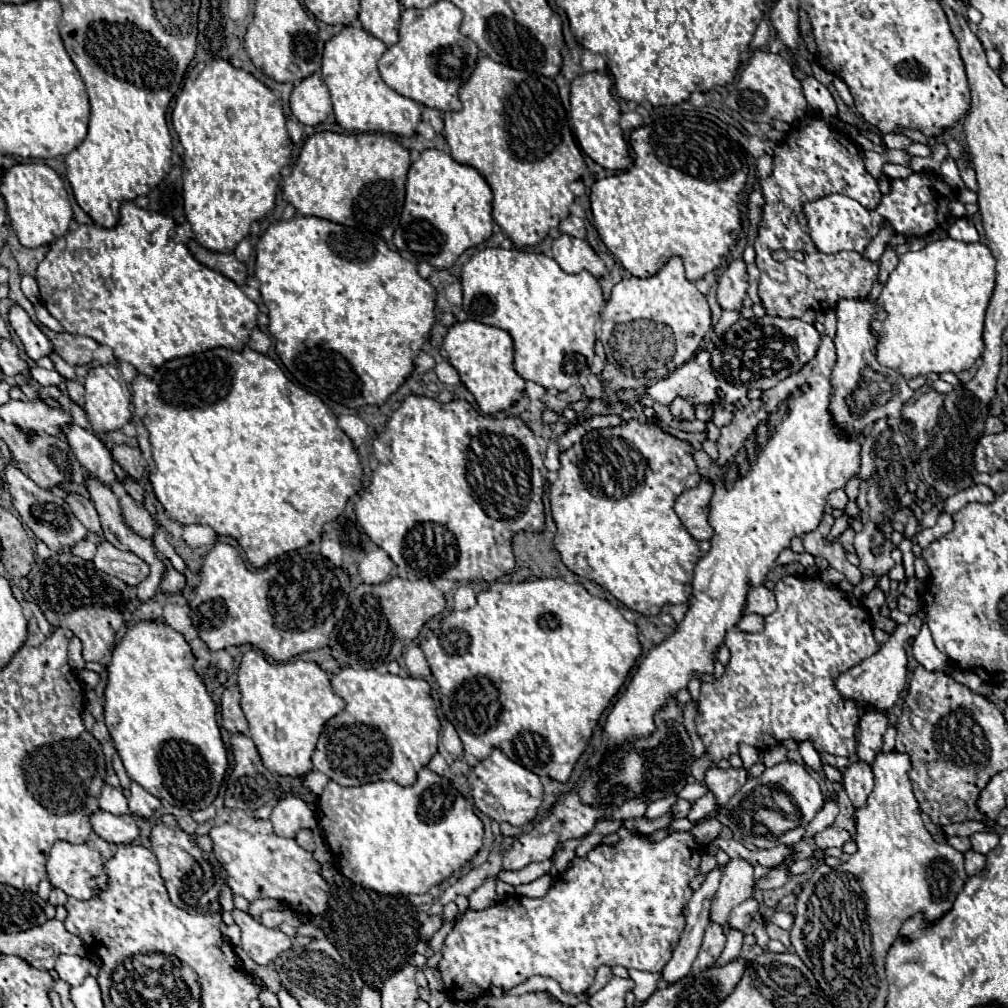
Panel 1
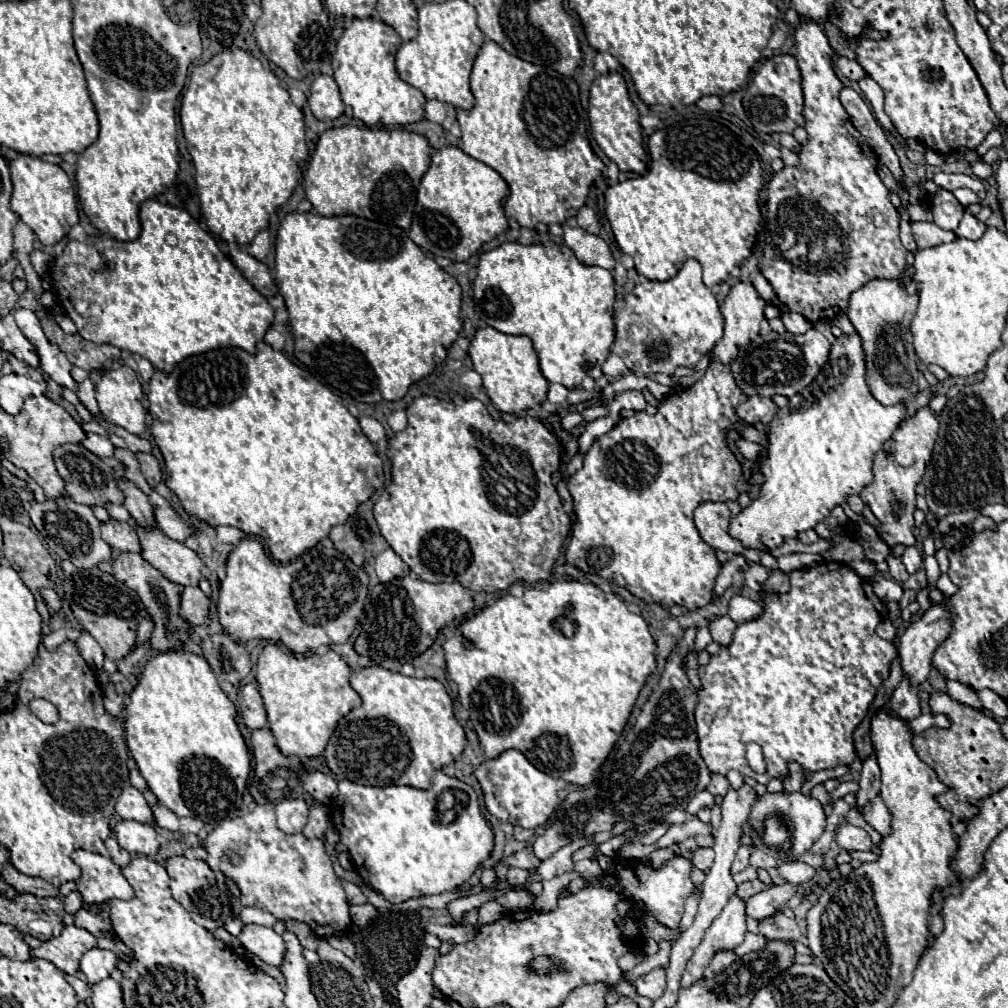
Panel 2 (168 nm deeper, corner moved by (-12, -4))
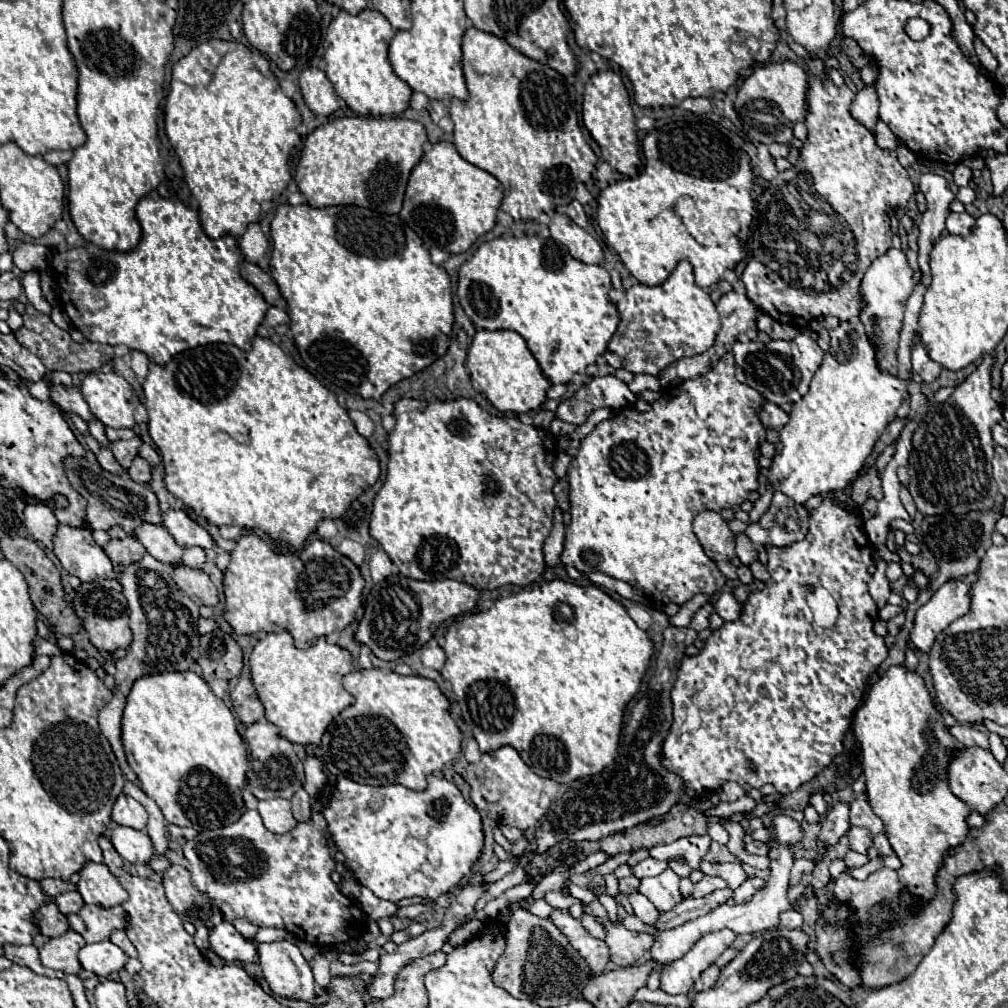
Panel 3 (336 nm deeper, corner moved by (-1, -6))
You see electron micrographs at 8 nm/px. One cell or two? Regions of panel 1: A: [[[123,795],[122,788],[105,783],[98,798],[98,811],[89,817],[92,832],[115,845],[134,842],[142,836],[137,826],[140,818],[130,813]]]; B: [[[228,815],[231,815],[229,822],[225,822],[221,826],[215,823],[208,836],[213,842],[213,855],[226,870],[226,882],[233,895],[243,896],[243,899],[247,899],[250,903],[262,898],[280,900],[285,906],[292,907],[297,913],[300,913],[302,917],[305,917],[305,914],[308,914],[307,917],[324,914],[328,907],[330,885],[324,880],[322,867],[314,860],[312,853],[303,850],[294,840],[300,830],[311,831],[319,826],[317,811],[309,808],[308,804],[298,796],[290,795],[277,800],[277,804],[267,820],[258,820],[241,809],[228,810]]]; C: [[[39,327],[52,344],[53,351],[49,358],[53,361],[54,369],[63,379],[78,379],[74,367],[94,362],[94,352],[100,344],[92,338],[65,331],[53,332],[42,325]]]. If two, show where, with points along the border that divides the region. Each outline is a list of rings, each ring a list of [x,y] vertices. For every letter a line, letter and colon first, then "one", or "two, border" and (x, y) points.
A: two, border (98, 809), (116, 814), (129, 813)
B: two, border (268, 819), (273, 830), (278, 835), (293, 839)
C: two, border (53, 351), (58, 353), (73, 367)

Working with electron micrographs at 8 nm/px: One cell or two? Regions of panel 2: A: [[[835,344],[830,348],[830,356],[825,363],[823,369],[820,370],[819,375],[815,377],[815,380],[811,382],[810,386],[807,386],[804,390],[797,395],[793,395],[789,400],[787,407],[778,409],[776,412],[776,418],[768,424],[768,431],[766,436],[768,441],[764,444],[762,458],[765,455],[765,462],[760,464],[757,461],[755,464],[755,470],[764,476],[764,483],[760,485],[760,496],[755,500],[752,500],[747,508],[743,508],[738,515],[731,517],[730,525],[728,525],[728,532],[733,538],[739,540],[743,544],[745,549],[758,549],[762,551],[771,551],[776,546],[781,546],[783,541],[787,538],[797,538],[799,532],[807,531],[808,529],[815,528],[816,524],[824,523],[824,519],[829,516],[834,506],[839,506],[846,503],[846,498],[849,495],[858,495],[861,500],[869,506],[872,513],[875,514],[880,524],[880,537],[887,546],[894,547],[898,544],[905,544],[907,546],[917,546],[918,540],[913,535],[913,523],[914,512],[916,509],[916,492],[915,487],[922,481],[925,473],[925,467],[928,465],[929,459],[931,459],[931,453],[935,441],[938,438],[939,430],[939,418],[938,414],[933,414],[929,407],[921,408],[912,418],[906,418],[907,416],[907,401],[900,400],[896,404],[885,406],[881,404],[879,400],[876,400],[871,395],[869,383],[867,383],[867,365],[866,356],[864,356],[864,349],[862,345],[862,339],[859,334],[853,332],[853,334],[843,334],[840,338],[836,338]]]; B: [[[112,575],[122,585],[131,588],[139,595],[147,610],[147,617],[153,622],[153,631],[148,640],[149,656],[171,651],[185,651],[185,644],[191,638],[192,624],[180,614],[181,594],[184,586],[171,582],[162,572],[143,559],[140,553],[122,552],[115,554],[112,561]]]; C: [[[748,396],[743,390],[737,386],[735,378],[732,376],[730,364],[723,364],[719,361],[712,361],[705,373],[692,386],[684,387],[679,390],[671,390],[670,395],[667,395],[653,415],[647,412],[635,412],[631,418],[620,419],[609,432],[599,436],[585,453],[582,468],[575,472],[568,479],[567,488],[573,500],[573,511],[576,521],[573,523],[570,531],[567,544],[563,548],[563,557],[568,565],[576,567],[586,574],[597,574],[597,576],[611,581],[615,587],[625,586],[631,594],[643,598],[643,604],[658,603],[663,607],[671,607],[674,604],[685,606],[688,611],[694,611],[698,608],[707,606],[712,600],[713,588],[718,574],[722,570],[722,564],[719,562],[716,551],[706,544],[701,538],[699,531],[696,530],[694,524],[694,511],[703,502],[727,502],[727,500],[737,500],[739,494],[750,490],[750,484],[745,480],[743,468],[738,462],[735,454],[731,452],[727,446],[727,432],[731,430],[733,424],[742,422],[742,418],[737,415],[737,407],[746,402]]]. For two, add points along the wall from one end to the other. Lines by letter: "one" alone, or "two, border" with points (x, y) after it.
A: two, border (906, 419), (895, 428), (895, 431), (874, 454), (872, 462), (873, 477), (858, 495)
B: one
C: one

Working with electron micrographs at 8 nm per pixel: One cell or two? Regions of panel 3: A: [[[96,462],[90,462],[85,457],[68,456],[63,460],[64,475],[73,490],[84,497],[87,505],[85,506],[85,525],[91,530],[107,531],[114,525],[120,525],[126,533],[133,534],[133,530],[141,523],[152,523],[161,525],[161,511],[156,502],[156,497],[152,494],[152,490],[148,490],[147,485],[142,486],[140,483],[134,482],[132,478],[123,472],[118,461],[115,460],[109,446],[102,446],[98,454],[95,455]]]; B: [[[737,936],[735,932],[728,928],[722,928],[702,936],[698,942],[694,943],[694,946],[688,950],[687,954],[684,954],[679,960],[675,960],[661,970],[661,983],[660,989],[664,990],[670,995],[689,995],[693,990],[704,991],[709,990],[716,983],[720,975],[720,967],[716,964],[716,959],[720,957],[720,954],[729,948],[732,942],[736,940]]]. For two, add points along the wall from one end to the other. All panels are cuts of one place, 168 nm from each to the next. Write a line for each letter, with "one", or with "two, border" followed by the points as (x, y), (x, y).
A: two, border (96, 461), (108, 471), (123, 473)
B: two, border (715, 963), (712, 963), (696, 980), (696, 989)

